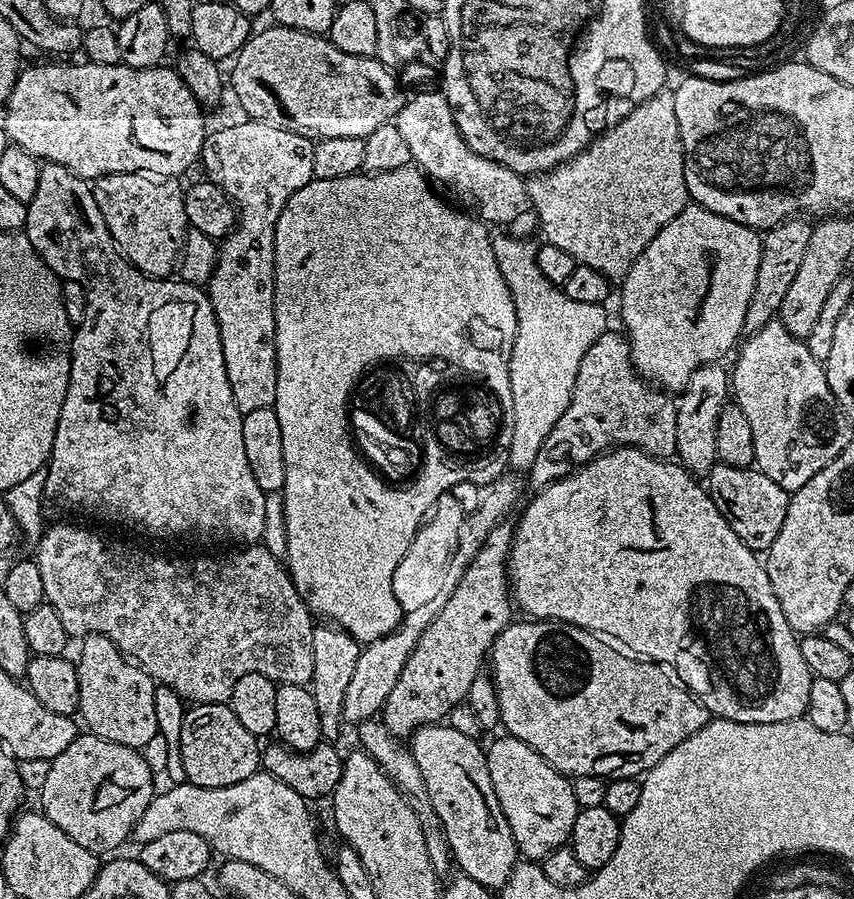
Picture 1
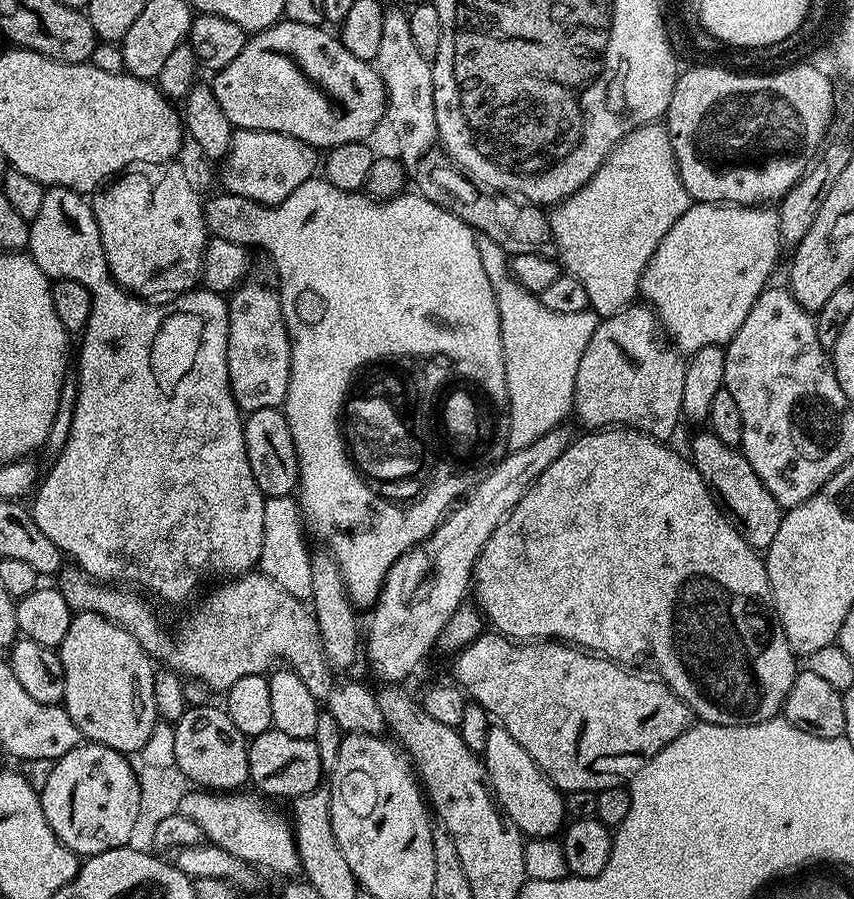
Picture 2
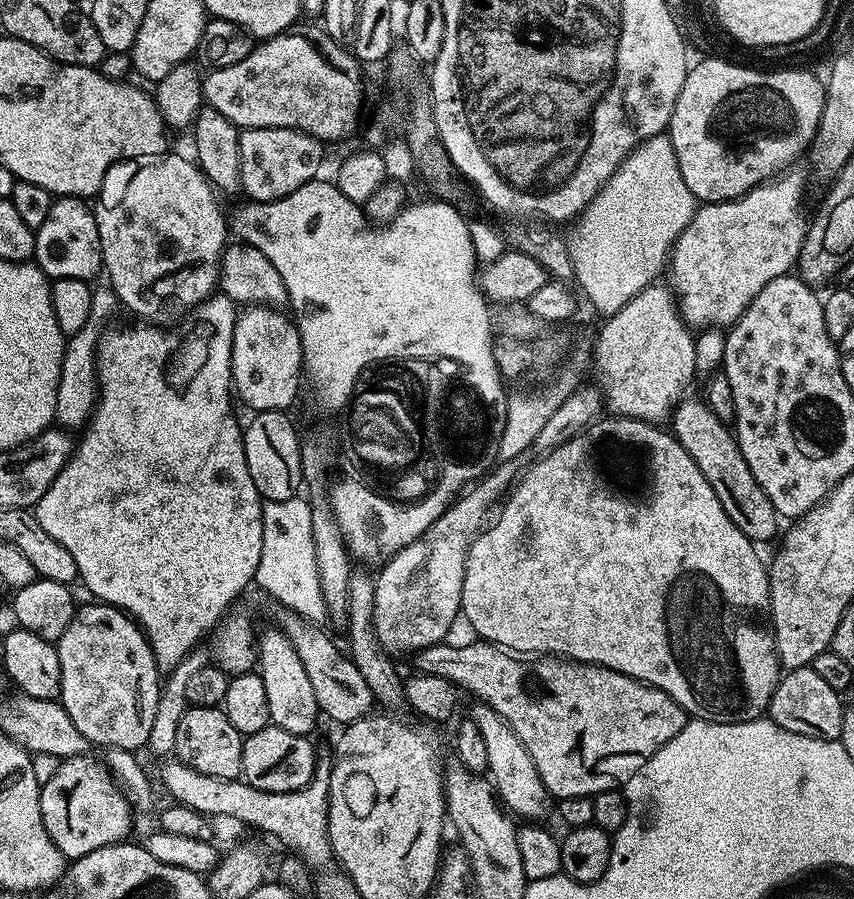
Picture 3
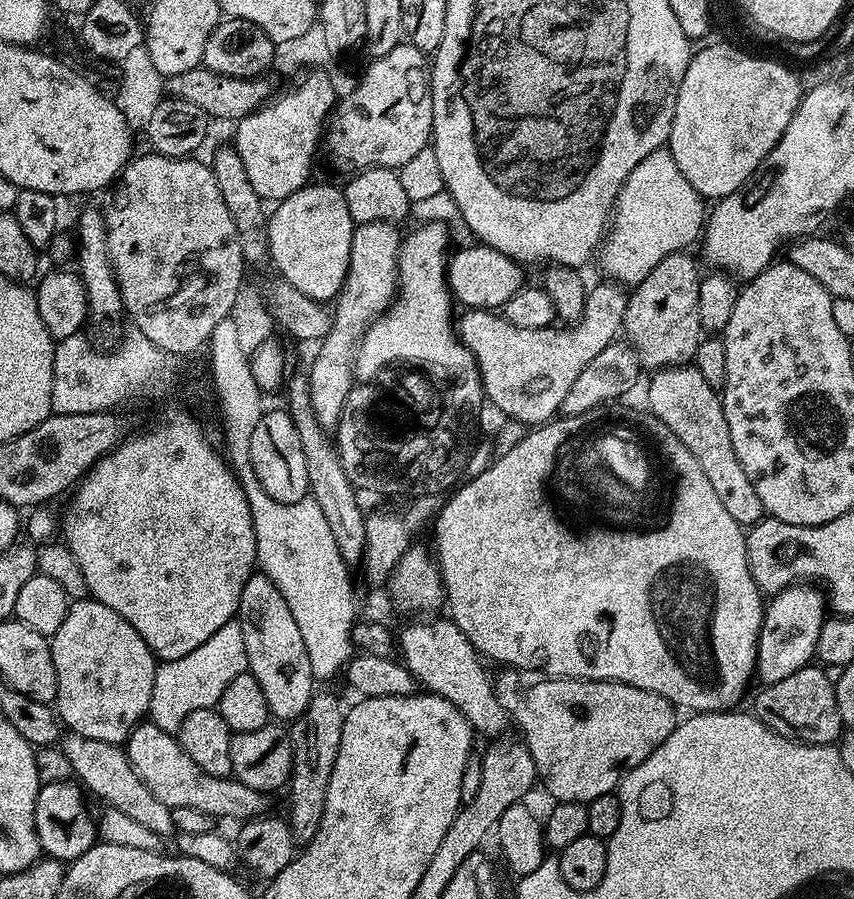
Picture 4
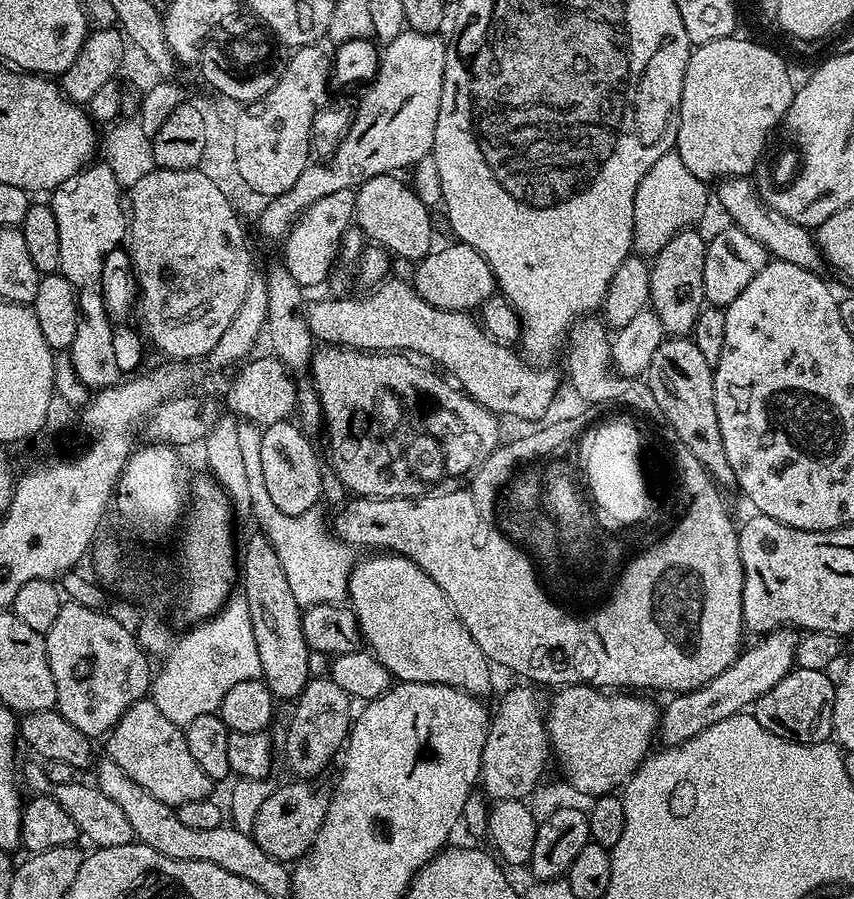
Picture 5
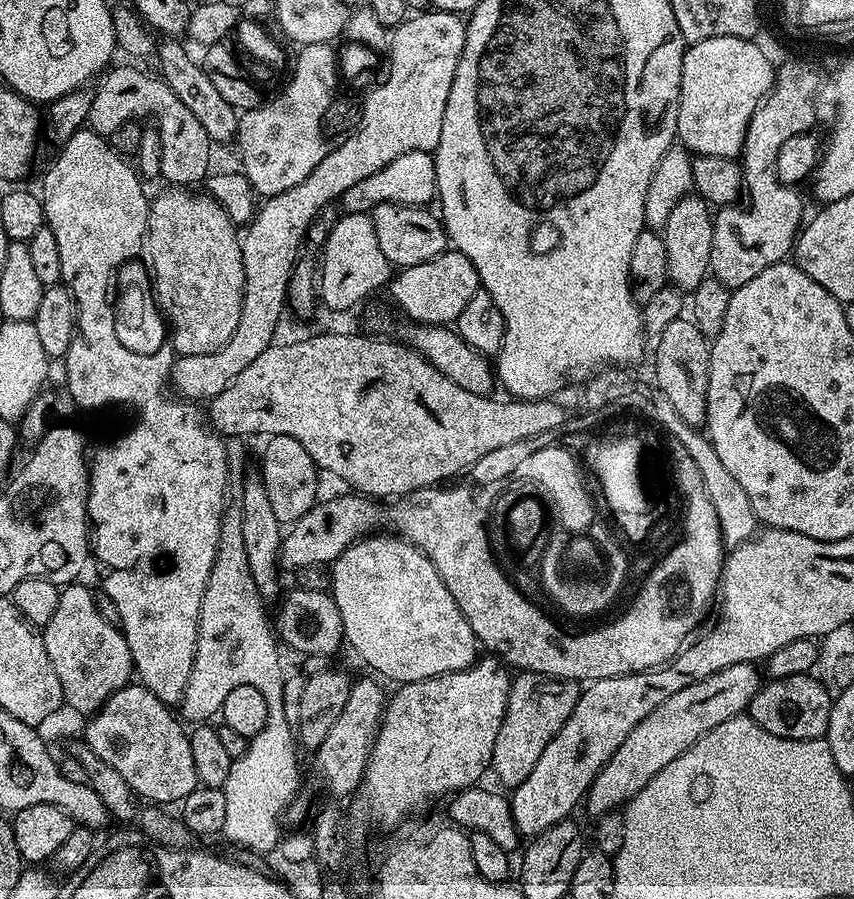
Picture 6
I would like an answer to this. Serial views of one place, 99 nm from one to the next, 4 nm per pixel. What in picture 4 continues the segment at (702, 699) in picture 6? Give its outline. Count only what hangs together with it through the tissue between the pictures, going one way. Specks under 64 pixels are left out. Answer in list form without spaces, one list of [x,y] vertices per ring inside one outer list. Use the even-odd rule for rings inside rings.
[[[797,582],[771,597],[764,610],[760,627],[760,642],[756,651],[755,675],[761,685],[782,682],[798,670],[809,667],[818,646],[818,634],[826,619],[826,596],[819,587],[808,582]]]

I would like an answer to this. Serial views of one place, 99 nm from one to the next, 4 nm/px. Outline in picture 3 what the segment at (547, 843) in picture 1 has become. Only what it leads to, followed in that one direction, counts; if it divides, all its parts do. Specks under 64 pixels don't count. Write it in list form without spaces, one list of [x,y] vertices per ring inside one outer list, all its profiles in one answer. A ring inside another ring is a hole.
[[[476,702],[473,705],[470,718],[474,726],[478,726],[478,731],[482,734],[482,742],[486,742],[486,751],[490,758],[488,763],[490,783],[497,797],[502,801],[503,807],[517,817],[520,815],[528,816],[524,818],[540,818],[536,816],[543,814],[544,803],[550,800],[550,793],[534,766],[534,758],[530,758],[518,734],[514,734],[511,726],[489,704]]]

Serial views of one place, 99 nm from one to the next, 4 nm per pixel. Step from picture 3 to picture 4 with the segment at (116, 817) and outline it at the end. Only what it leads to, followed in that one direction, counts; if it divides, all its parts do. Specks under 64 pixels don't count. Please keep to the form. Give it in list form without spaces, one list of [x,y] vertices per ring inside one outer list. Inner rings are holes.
[[[72,780],[40,785],[40,793],[34,806],[34,822],[38,830],[40,851],[45,857],[71,862],[86,854],[86,850],[97,843],[98,828],[94,823],[94,816],[88,813],[84,796],[86,797],[85,789]]]

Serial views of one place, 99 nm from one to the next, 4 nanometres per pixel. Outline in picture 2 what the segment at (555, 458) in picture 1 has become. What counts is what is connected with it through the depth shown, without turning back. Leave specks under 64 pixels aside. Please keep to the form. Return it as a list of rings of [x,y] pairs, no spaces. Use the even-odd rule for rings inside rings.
[[[636,307],[603,317],[594,330],[594,338],[590,338],[586,354],[578,362],[574,416],[588,430],[623,426],[668,442],[682,424],[686,360],[662,335],[660,321],[651,307]]]

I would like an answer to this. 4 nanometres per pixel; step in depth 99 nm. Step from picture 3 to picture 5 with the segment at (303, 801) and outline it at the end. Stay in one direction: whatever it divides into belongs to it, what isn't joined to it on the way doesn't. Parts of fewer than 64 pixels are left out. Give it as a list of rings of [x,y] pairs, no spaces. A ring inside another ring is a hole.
[[[151,698],[134,702],[122,714],[122,718],[107,733],[107,759],[118,762],[130,778],[142,786],[142,790],[150,790],[158,802],[178,805],[182,802],[198,802],[207,800],[213,795],[214,782],[206,774],[202,774],[202,766],[194,762],[190,754],[190,746],[186,746],[184,729],[172,724],[170,718],[162,718],[162,710],[154,706]]]

